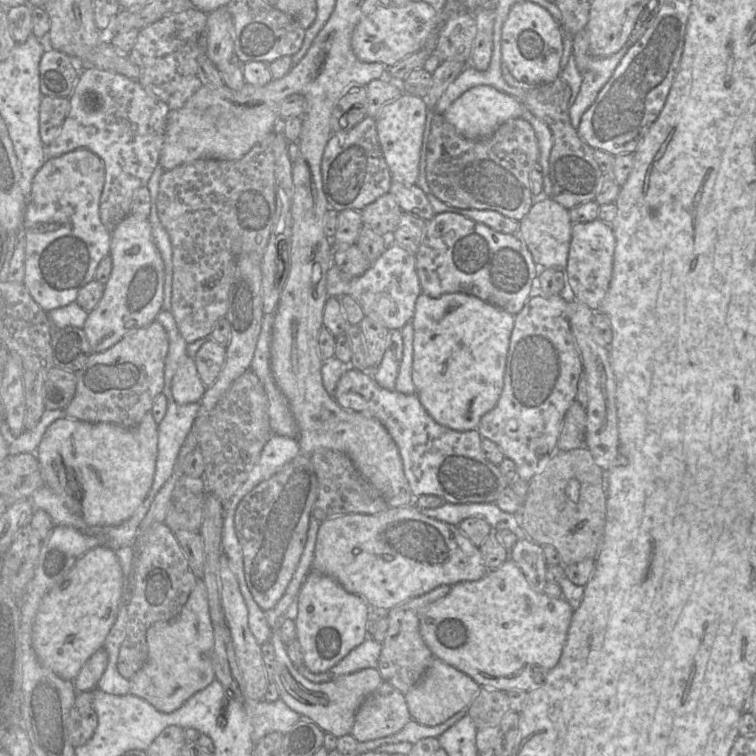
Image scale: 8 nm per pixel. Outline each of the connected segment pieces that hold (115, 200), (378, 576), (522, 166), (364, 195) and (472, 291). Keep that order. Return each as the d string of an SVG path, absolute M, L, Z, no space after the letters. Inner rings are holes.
M95 67L80 71L68 100L70 102L69 113L57 137L50 145L45 146L46 159L77 149L88 149L103 161L105 182L100 197L99 211L102 224L112 233L117 224L131 213L134 192L140 187L147 186L151 175L159 165L170 109L168 103L150 95L137 80Z
M415 503L389 507L376 514L344 514L320 522L311 571L335 579L346 591L361 596L371 608L391 610L395 606L429 593L441 585L483 578L489 569L480 547L458 526L425 516Z
M436 114L427 144L426 180L431 193L450 206L493 210L520 221L535 201L529 173L539 164L539 155L535 131L521 117L505 121L487 138L474 140L461 135L442 114Z
M367 116L349 131L332 133L322 156L321 174L323 191L329 207L338 212L345 209L361 211L365 206L389 192L392 174L383 156L374 117Z
M453 212L435 214L426 222L420 246L415 253L416 270L423 293L433 298L445 293L466 293L515 316L530 298L533 289L538 288L537 275L545 267L535 264L532 254L518 235L495 231L483 223Z

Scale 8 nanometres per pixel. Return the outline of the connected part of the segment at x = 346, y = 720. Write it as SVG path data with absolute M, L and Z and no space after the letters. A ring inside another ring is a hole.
M279 629L272 630L270 641L275 652L275 672L273 681L277 685L280 699L302 716L318 725L325 733L337 738L351 734L355 713L363 700L383 681L378 668L364 668L323 683L314 683L302 676L292 664Z

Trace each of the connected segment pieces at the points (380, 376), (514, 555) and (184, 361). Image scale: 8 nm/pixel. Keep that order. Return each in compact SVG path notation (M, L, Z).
M391 330L388 345L380 364L369 371L382 388L395 390L402 353L403 340L401 330Z
M531 538L518 539L510 550L510 558L520 567L531 587L540 593L545 593L547 585L546 562L543 546Z
M183 355L178 362L177 370L172 379L172 395L176 403L185 405L200 402L206 386L198 374L194 358Z

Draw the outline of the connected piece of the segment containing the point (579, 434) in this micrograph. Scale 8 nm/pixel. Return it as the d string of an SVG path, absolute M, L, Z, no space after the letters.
M575 399L565 414L556 450L569 451L584 446L585 432L585 407Z

